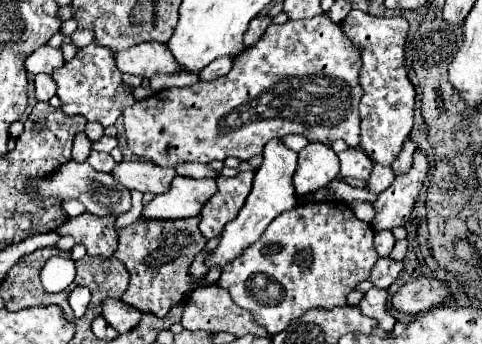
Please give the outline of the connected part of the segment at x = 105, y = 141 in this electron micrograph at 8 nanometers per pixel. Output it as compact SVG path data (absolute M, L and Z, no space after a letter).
M102 136L100 140L96 140L96 142L92 142L92 150L96 150L96 152L110 152L112 148L116 148L118 146L118 142L116 142L116 138L114 136Z

